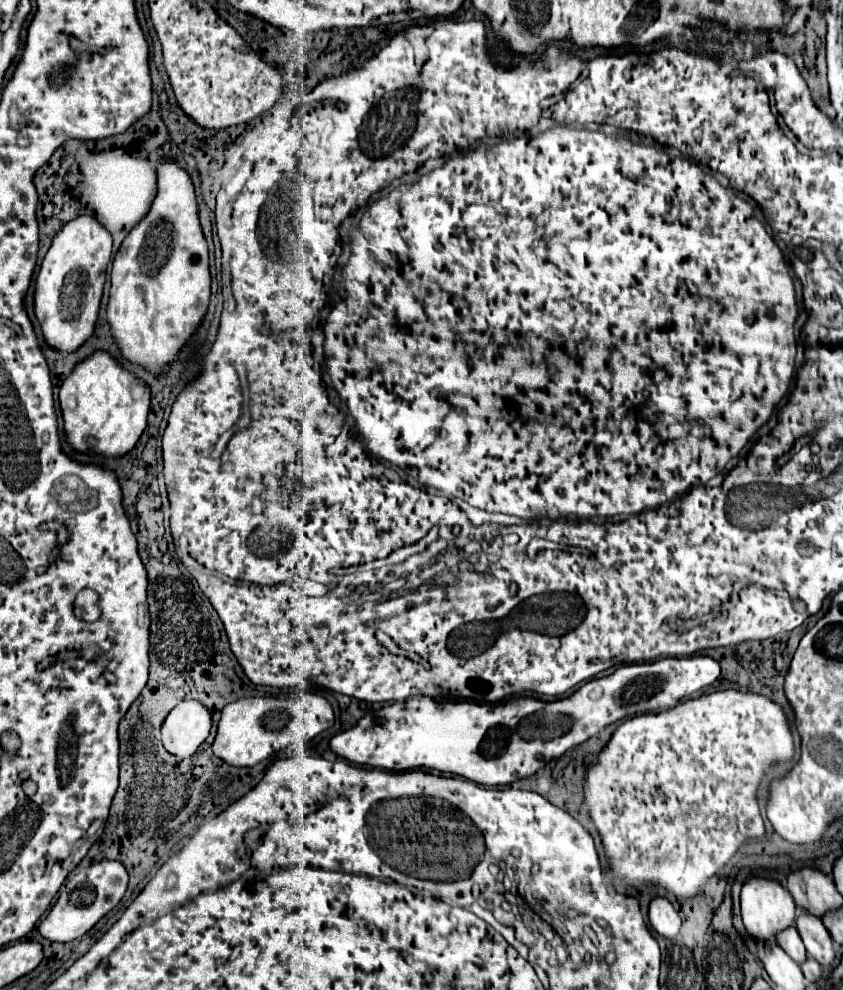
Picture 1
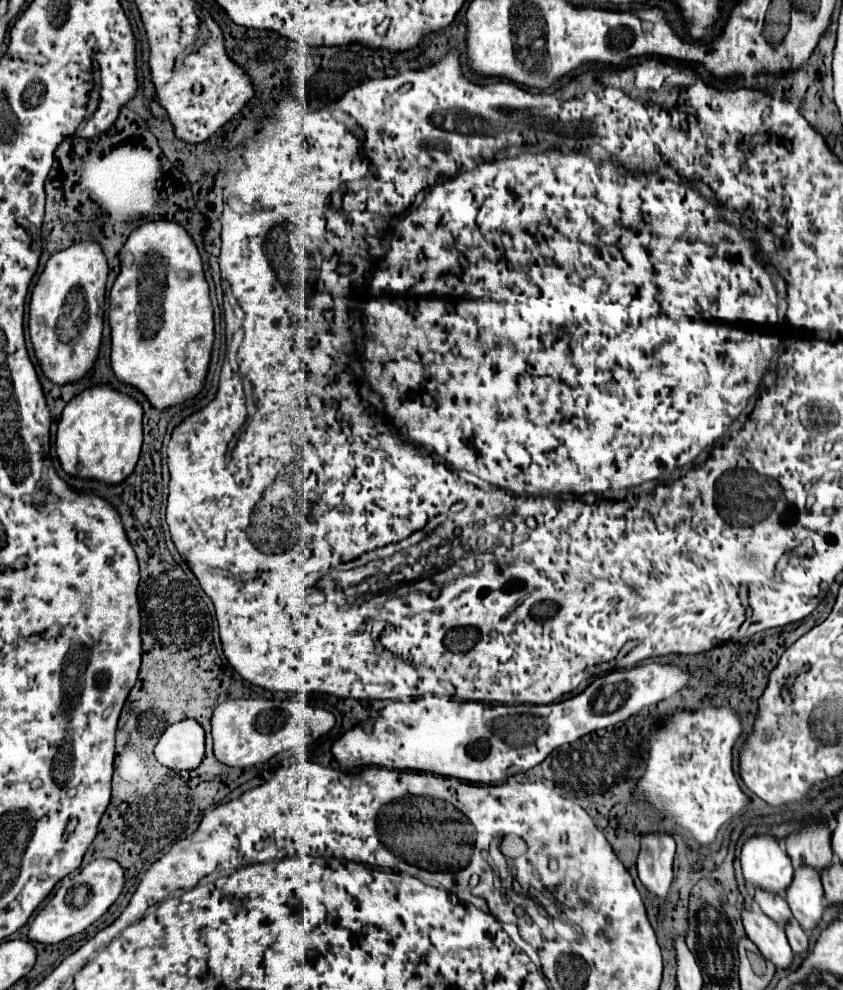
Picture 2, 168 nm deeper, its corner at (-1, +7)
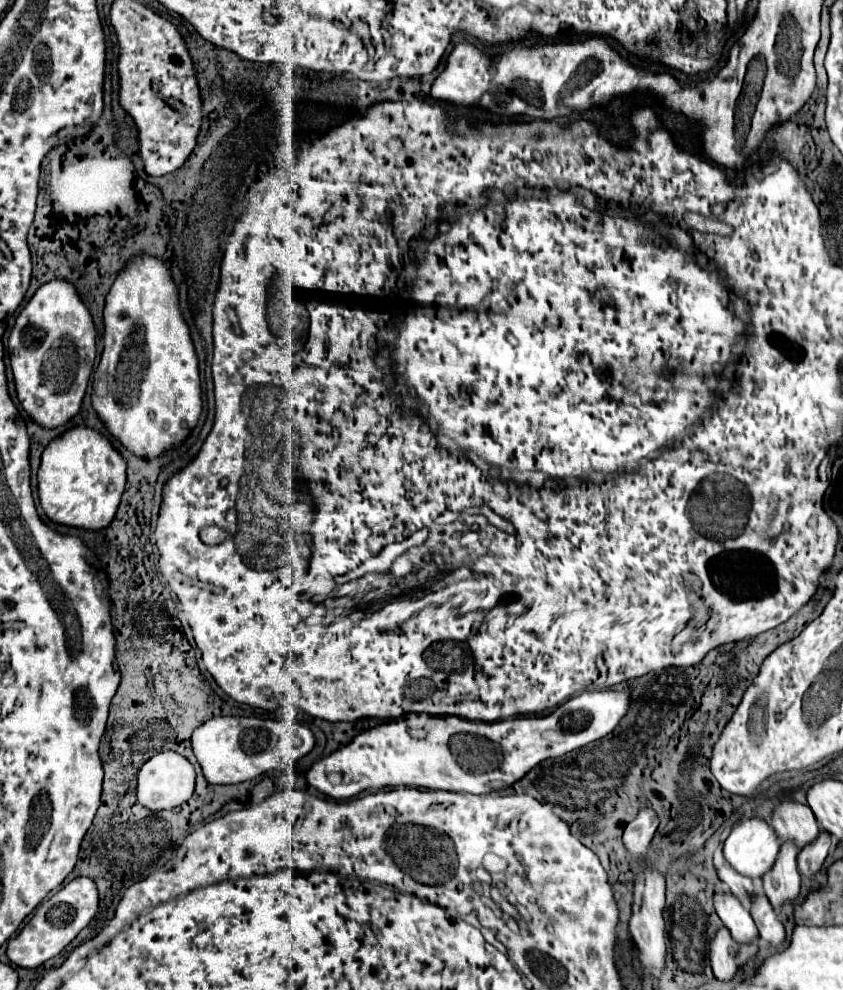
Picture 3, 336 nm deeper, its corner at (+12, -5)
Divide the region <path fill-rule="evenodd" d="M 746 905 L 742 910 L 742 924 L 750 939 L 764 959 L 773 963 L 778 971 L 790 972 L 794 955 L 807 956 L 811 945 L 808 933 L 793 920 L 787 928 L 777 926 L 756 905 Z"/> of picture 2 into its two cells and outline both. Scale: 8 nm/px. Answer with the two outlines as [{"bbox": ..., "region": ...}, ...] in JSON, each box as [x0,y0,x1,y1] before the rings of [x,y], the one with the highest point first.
[{"bbox":[742,905,795,972],"region":[[[746,905],[742,910],[742,924],[750,939],[764,959],[773,963],[778,971],[790,972],[795,953],[786,938],[785,928],[777,926],[756,905]]]},{"bbox":[785,920,811,956],"region":[[[793,920],[787,928],[785,928],[786,938],[788,938],[788,943],[790,943],[790,948],[795,955],[807,956],[809,950],[811,950],[811,945],[808,942],[808,933],[804,932],[802,926]]]}]

